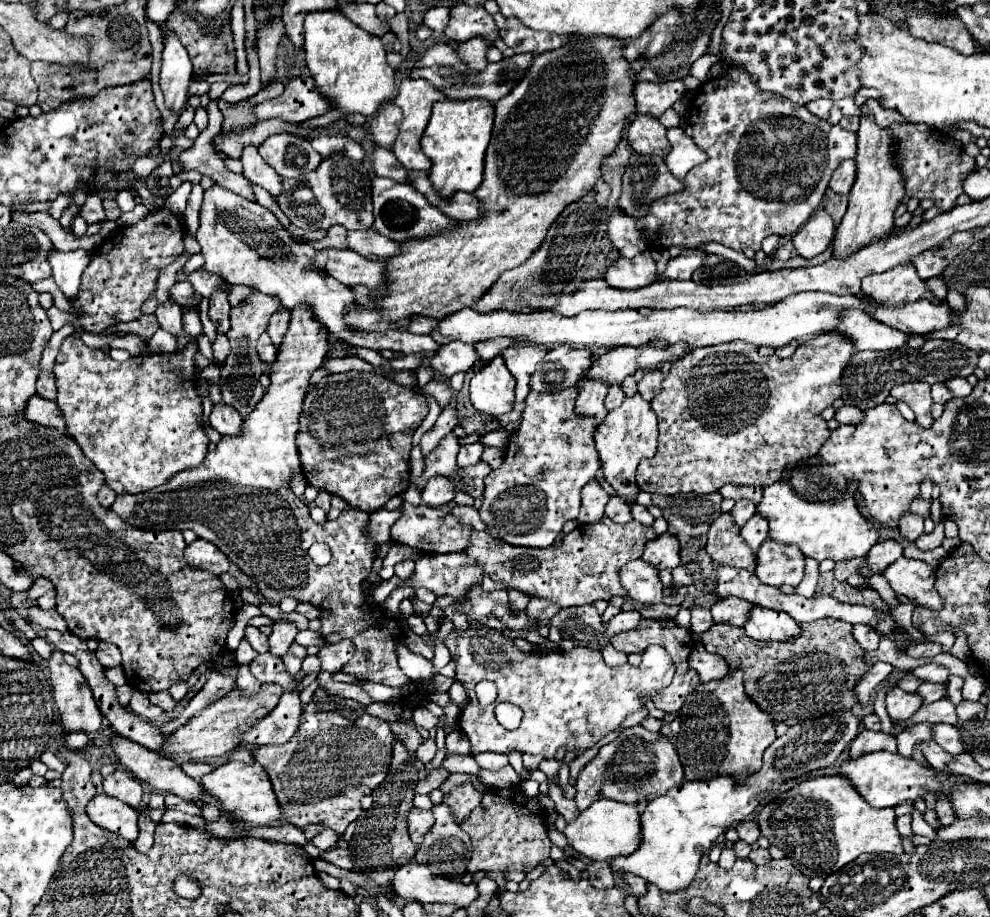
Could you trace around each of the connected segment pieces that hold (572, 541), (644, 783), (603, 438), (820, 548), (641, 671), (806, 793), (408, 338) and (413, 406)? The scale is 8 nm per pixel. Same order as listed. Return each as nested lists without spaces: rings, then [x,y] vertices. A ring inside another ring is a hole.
[[[603,516],[595,524],[581,524],[565,536],[559,548],[519,548],[503,540],[491,538],[487,532],[473,532],[467,556],[481,562],[485,574],[495,582],[521,590],[529,596],[539,596],[557,602],[559,606],[585,606],[597,600],[611,600],[613,596],[627,596],[619,584],[619,568],[631,560],[641,558],[647,542],[659,536],[651,526],[631,520],[629,524],[615,524]]]
[[[633,726],[621,732],[621,736],[603,746],[597,756],[579,772],[577,778],[577,808],[589,808],[599,798],[615,798],[623,802],[649,802],[663,796],[669,788],[683,780],[683,766],[667,736],[649,732],[643,726]]]
[[[635,394],[631,398],[625,398],[619,408],[609,412],[605,422],[599,426],[599,430],[595,434],[603,476],[615,488],[615,492],[621,498],[625,498],[629,504],[633,504],[637,500],[637,494],[639,494],[639,486],[635,482],[637,464],[643,458],[653,458],[655,456],[657,436],[659,436],[657,416],[651,410],[649,402],[645,402],[639,394]]]
[[[825,472],[825,490],[821,490],[819,496],[805,500],[801,498],[797,492],[793,492],[791,486],[775,482],[767,488],[763,488],[763,500],[757,506],[757,512],[763,514],[769,520],[769,538],[777,540],[777,542],[787,542],[787,544],[797,544],[801,548],[801,552],[809,558],[815,558],[817,562],[831,558],[831,560],[851,560],[857,556],[865,556],[871,546],[875,546],[881,540],[881,532],[875,524],[871,524],[857,508],[857,502],[853,498],[853,494],[847,490],[849,482],[843,474],[839,472]]]
[[[471,626],[467,630],[457,630],[453,628],[449,632],[449,636],[443,638],[443,646],[449,650],[451,660],[457,664],[455,668],[455,678],[465,686],[467,696],[469,696],[469,704],[463,710],[461,718],[459,718],[459,726],[461,730],[467,734],[469,742],[471,742],[471,754],[479,754],[479,752],[499,752],[499,754],[509,754],[511,750],[519,750],[521,754],[541,754],[545,758],[551,758],[557,748],[561,748],[563,744],[567,746],[567,750],[575,750],[577,754],[585,752],[587,748],[591,748],[593,744],[597,744],[603,736],[607,736],[609,732],[617,730],[621,726],[621,722],[641,710],[645,706],[645,702],[649,700],[651,692],[659,692],[665,686],[671,684],[673,680],[673,672],[675,672],[675,664],[671,660],[671,656],[665,652],[663,646],[649,646],[643,654],[643,662],[641,666],[607,666],[603,662],[601,652],[589,650],[589,648],[573,648],[571,652],[535,652],[535,654],[525,654],[521,652],[515,644],[513,638],[503,636],[497,630],[487,630],[481,626]],[[481,680],[493,680],[497,684],[497,700],[489,706],[479,706],[477,698],[475,698],[475,684]],[[499,702],[511,702],[515,706],[519,706],[523,710],[523,722],[517,730],[503,730],[503,726],[495,720],[495,706]]]
[[[845,776],[811,778],[781,794],[775,802],[761,808],[761,834],[781,850],[809,878],[837,872],[865,852],[903,854],[903,842],[895,826],[893,808],[875,808],[867,804]]]
[[[213,184],[205,190],[203,204],[199,210],[199,230],[197,242],[201,244],[201,254],[205,256],[205,270],[219,274],[229,284],[247,284],[265,294],[279,296],[285,308],[295,308],[297,304],[309,304],[317,320],[329,328],[329,332],[353,346],[363,346],[371,350],[393,350],[401,354],[415,352],[437,352],[439,344],[431,336],[417,336],[407,330],[385,330],[385,332],[357,332],[349,330],[345,324],[345,306],[355,304],[353,290],[325,272],[315,272],[311,268],[313,256],[317,254],[311,244],[295,244],[289,232],[279,224],[279,220],[259,204],[229,192],[225,186]]]
[[[351,370],[345,374],[325,376],[305,396],[301,428],[297,432],[297,446],[305,480],[319,490],[327,490],[333,496],[343,498],[353,508],[361,508],[365,512],[383,508],[389,498],[399,496],[409,488],[409,452],[413,448],[411,436],[427,412],[429,406],[423,394],[397,386],[381,374]]]

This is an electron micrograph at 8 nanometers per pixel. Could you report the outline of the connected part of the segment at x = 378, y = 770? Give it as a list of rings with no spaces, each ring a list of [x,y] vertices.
[[[331,698],[333,702],[345,704],[349,706],[349,710],[355,710],[359,716],[357,722],[345,720],[339,712],[321,712],[315,704],[315,700],[311,700],[301,716],[301,724],[299,730],[295,732],[295,736],[283,744],[283,746],[263,746],[263,748],[255,748],[251,750],[253,758],[257,762],[263,764],[263,768],[267,770],[275,794],[279,800],[291,800],[291,802],[281,802],[281,812],[285,814],[287,822],[293,822],[307,838],[307,842],[311,842],[319,832],[331,828],[339,834],[345,832],[345,828],[359,818],[359,814],[363,812],[359,800],[365,794],[371,794],[373,788],[377,788],[389,770],[389,762],[393,758],[393,732],[391,726],[381,720],[381,718],[373,718],[365,712],[365,708],[355,702],[355,700],[339,700],[339,698]]]

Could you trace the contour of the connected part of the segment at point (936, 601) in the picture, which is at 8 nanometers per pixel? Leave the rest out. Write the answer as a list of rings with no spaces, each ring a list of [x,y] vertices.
[[[901,558],[899,562],[891,564],[883,576],[889,580],[891,588],[897,594],[907,596],[915,606],[925,606],[931,610],[943,608],[943,598],[935,592],[935,566]]]

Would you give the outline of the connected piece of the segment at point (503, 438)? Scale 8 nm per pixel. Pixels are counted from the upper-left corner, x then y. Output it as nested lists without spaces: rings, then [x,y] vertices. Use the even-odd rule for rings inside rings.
[[[505,429],[495,430],[478,438],[477,442],[482,443],[485,447],[504,447],[509,442],[510,433]]]

